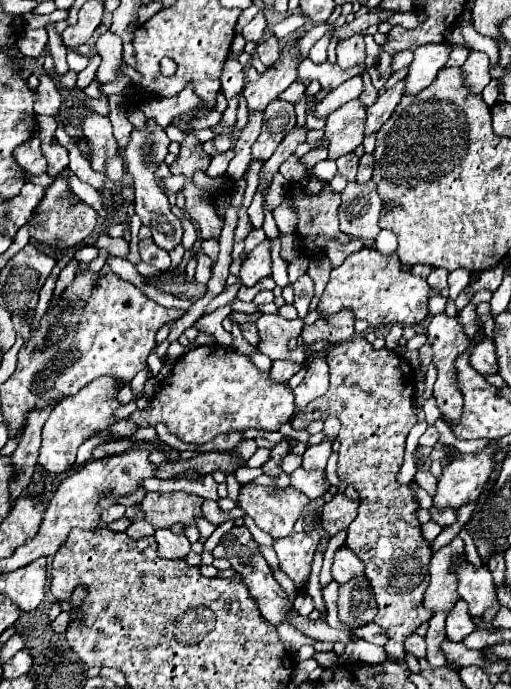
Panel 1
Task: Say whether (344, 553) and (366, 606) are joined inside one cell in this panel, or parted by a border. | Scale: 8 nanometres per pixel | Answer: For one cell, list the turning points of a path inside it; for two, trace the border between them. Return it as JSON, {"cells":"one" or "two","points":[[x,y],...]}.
{"cells":"two","points":[[339,585],[349,582],[353,577],[364,575]]}

